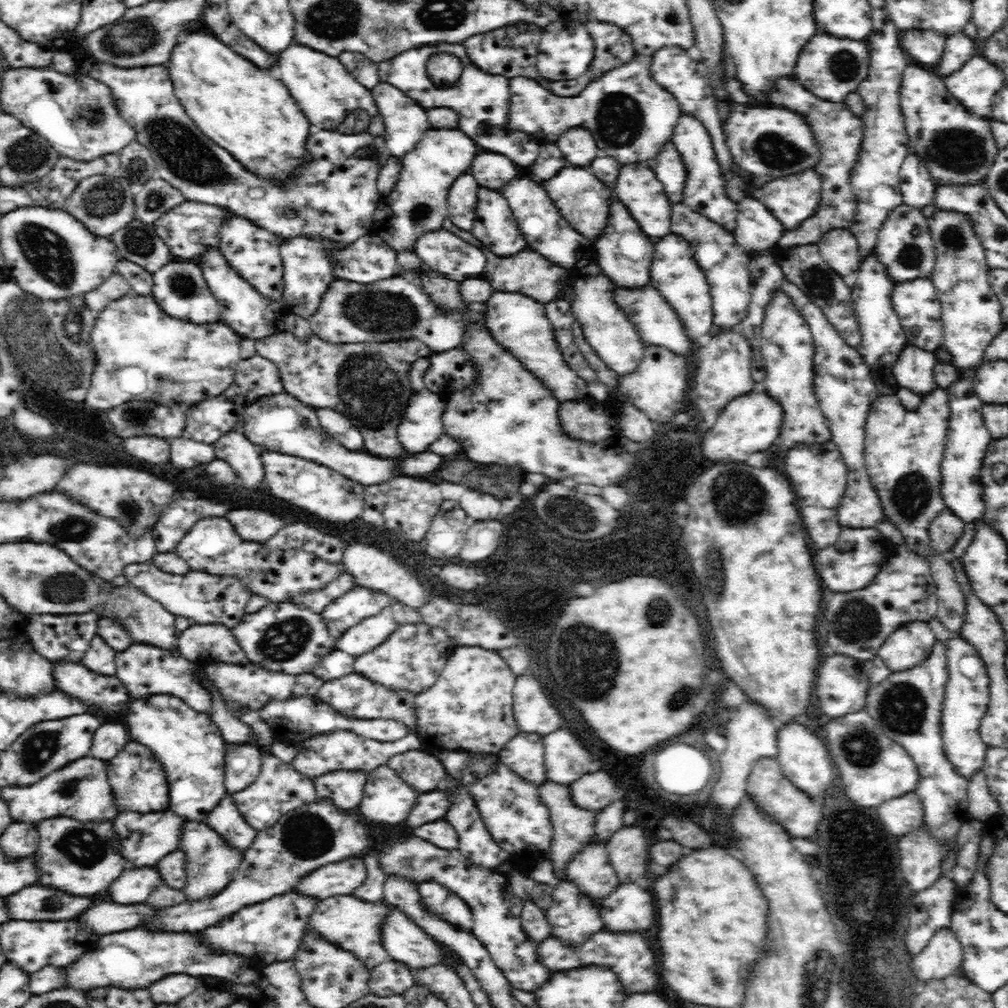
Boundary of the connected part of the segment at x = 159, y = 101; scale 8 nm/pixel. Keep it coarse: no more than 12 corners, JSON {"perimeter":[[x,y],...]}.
{"perimeter":[[168,66],[104,81],[186,199],[226,207],[282,240],[346,247],[376,229],[370,133],[312,132],[312,160],[280,188],[199,130]]}

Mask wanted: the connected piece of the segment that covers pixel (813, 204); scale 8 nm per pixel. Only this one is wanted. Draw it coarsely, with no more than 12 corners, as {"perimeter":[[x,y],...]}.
{"perimeter":[[812,169],[761,184],[756,197],[786,231],[820,206]]}

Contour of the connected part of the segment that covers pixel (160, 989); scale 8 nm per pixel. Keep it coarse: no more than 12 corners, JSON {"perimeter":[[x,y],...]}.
{"perimeter":[[171,973],[148,991],[155,1004],[172,1005],[190,995],[199,978]]}

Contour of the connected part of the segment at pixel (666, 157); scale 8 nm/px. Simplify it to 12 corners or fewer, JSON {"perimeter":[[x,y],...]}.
{"perimeter":[[672,141],[646,162],[670,202],[682,200],[686,171]]}

